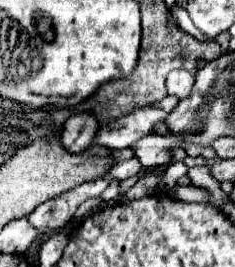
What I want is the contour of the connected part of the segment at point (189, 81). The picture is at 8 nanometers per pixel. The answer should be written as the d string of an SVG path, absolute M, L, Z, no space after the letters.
M173 71L167 77L167 91L169 95L175 95L177 99L185 99L191 95L195 85L195 77L187 71Z

